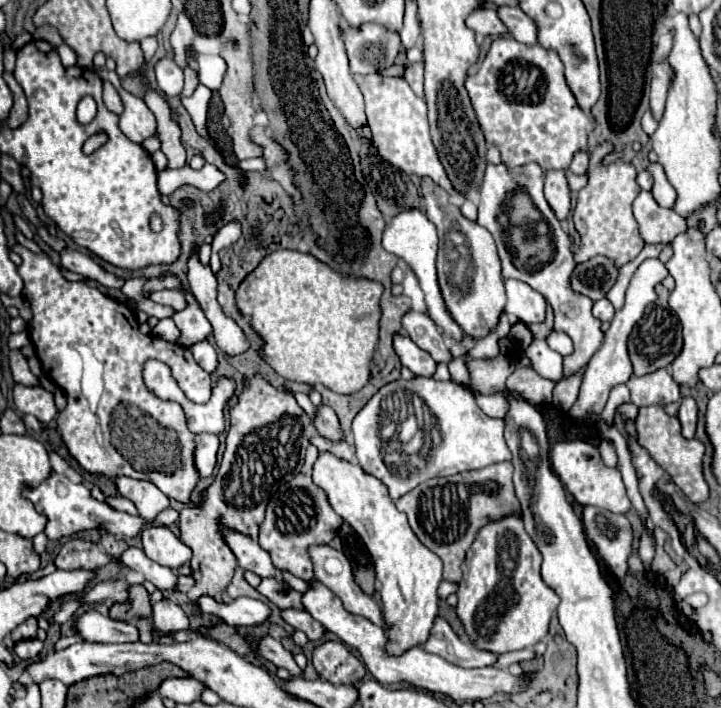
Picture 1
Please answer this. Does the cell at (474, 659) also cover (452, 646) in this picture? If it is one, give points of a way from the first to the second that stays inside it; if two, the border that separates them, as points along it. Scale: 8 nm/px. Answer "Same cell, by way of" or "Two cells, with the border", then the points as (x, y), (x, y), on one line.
Same cell, by way of (463, 653)

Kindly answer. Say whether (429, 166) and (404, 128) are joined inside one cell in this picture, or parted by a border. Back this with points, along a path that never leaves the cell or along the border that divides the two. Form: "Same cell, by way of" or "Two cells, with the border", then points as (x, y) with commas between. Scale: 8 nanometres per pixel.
Same cell, by way of (419, 143)

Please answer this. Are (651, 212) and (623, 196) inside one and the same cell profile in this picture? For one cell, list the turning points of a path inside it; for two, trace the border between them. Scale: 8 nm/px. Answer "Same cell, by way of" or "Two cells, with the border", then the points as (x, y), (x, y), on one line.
Two cells, with the border (642, 190), (633, 201), (632, 212), (637, 220), (641, 237), (646, 244)

